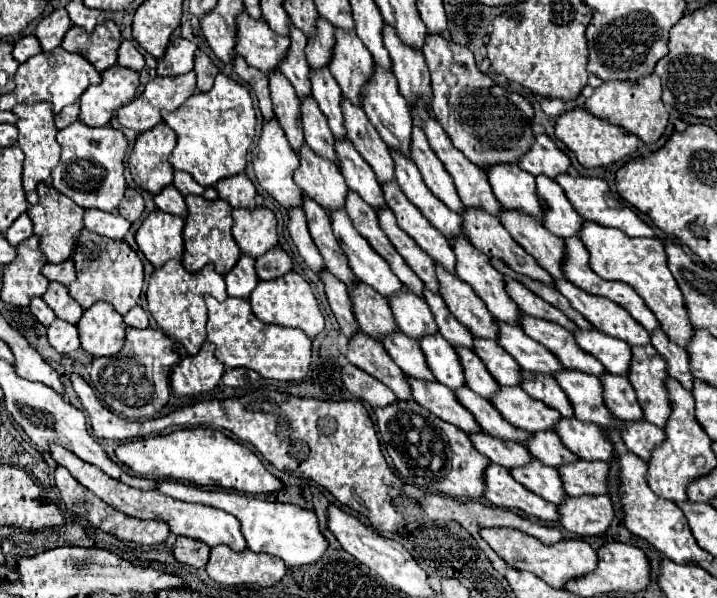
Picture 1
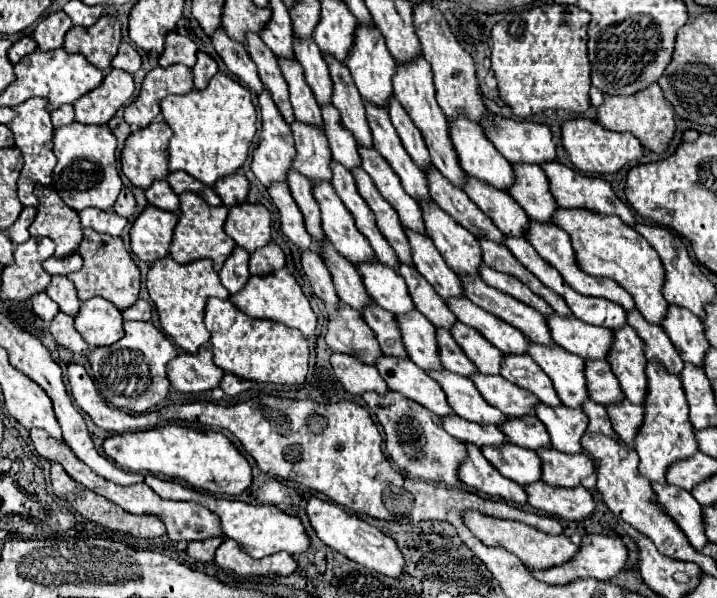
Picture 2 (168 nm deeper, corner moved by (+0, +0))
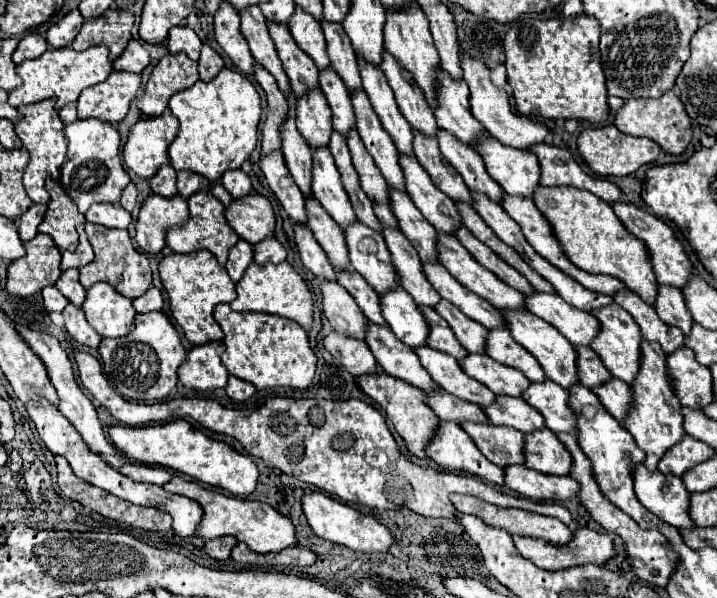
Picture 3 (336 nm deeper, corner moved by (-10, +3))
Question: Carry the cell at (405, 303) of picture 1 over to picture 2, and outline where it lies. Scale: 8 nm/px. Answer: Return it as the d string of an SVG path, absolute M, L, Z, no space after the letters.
M374 260L370 264L360 264L358 272L364 278L368 294L380 308L392 312L394 316L416 310L412 298L408 296L408 286L404 284L404 278L392 268Z

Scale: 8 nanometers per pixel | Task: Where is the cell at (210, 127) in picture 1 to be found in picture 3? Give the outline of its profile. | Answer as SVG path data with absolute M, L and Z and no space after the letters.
M222 69L212 81L196 81L192 87L174 93L170 111L180 121L180 131L168 147L168 157L176 171L188 169L218 181L224 171L240 169L256 147L260 97L254 85L238 71Z

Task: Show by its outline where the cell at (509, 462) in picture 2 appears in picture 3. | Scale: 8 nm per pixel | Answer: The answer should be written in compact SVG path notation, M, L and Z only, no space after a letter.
M462 421L462 429L470 435L470 439L476 443L476 447L482 451L482 455L496 463L498 467L524 463L522 455L522 433L510 427L492 425L486 421L486 425L478 425L474 421Z

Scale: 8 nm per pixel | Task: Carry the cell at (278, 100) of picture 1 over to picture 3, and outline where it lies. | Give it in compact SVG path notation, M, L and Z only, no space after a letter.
M252 5L250 9L242 9L240 13L240 31L244 35L244 39L250 45L250 53L254 55L254 59L274 75L274 79L278 81L278 87L288 95L290 93L290 85L288 85L288 77L282 69L282 61L278 59L276 47L268 35L268 27L266 27L266 19L262 17L262 11L258 9L258 5Z

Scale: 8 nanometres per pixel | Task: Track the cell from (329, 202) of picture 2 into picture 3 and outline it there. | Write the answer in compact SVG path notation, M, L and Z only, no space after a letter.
M328 149L312 151L312 193L340 227L356 221L354 209L342 189L342 183L338 181L338 169L334 167L334 159Z

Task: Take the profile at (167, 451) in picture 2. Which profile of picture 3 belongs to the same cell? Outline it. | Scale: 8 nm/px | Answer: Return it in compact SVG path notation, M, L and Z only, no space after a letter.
M186 419L170 421L170 423L156 423L148 427L126 427L114 425L108 431L112 443L122 451L128 459L146 465L170 467L178 473L184 473L200 483L210 487L220 487L232 495L250 495L258 483L258 469L248 455L236 453L222 441L214 441L206 437L202 431L190 427Z

